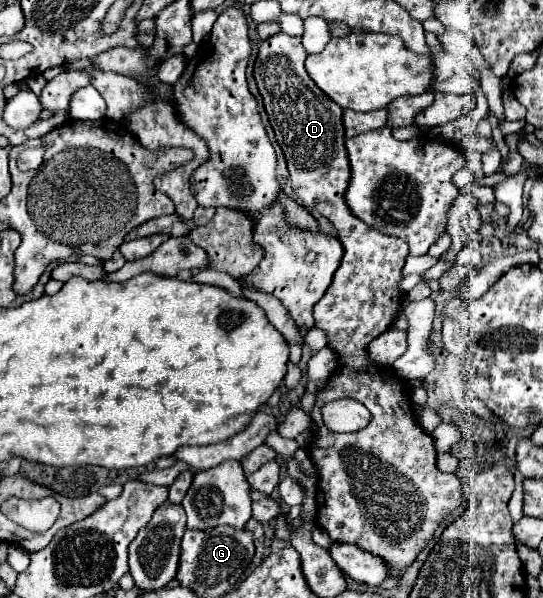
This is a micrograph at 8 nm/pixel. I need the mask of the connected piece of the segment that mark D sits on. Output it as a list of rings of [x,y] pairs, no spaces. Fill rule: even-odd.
[[[276,33],[274,37],[266,39],[260,45],[258,61],[254,65],[254,79],[258,83],[258,89],[264,97],[264,109],[270,117],[270,125],[274,129],[276,141],[282,147],[292,189],[302,201],[304,207],[316,209],[320,215],[324,215],[338,231],[338,239],[344,247],[344,257],[334,273],[334,281],[328,287],[322,301],[314,307],[314,319],[316,327],[324,329],[328,333],[328,347],[332,347],[338,353],[340,369],[338,375],[332,377],[328,387],[318,395],[316,405],[312,407],[312,419],[318,425],[320,435],[312,439],[310,443],[310,455],[320,471],[320,483],[316,493],[318,503],[318,527],[322,527],[332,541],[338,543],[354,543],[370,553],[376,553],[384,557],[384,561],[392,567],[394,575],[402,575],[406,567],[416,559],[416,555],[428,545],[434,531],[440,527],[440,523],[462,503],[462,485],[456,475],[440,473],[436,469],[436,449],[432,443],[432,437],[428,433],[422,433],[422,429],[412,419],[410,409],[410,387],[406,381],[384,381],[382,369],[368,369],[370,363],[366,359],[366,345],[380,333],[388,331],[394,319],[400,311],[400,299],[402,293],[396,289],[396,283],[402,277],[402,265],[408,257],[408,245],[400,241],[400,237],[392,237],[386,233],[380,233],[372,229],[370,225],[364,225],[354,213],[348,209],[348,203],[344,201],[344,193],[348,189],[348,177],[352,177],[352,169],[348,165],[348,151],[346,151],[346,137],[344,137],[344,123],[342,115],[344,111],[320,93],[316,85],[312,85],[312,79],[308,77],[304,69],[306,51],[300,43],[300,37],[290,37],[286,33]],[[334,399],[356,399],[362,405],[368,407],[372,413],[372,421],[366,429],[358,433],[334,433],[326,429],[322,423],[320,409],[334,401]]]

